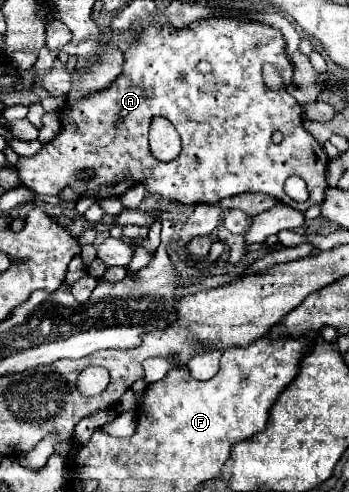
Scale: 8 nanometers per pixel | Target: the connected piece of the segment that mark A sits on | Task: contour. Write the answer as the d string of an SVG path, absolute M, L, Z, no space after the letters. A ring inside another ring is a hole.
M212 17L194 21L184 29L172 25L158 27L148 25L134 41L132 47L124 51L124 69L112 85L102 91L90 93L78 99L70 107L62 107L60 115L60 135L46 143L36 155L20 157L16 169L28 189L38 197L60 197L64 187L74 187L78 197L120 197L134 185L144 185L146 191L158 193L160 197L176 203L196 205L196 203L218 203L224 197L240 193L266 193L280 203L294 207L304 213L308 207L324 201L326 191L326 165L328 155L322 145L306 133L302 127L300 103L286 91L292 79L292 63L286 55L286 43L280 29L270 27L260 21L232 19L232 17ZM208 61L212 65L210 73L200 73L198 63ZM262 65L274 65L282 75L282 87L272 91L262 79ZM152 117L166 117L178 131L182 139L182 151L176 159L164 163L158 161L148 147L148 127ZM280 131L284 139L274 145L272 133ZM94 169L92 181L80 181L78 171ZM298 175L310 187L310 199L306 203L296 203L284 193L284 181Z

